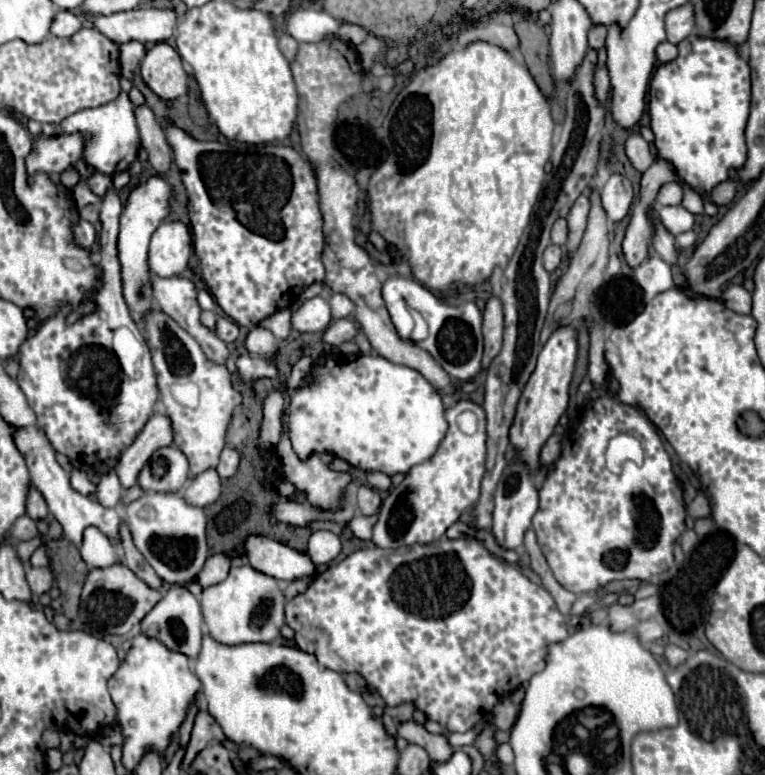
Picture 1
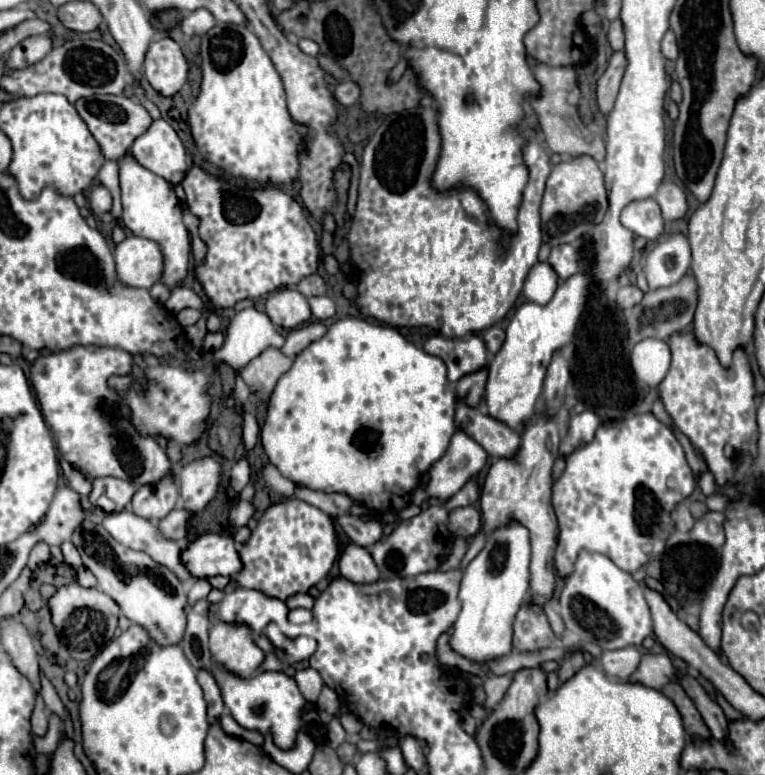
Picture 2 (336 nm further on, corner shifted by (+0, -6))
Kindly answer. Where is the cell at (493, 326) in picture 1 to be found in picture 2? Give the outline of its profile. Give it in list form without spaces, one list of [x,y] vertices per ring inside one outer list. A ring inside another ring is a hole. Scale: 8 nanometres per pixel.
[[[486,369],[464,375],[458,383],[456,383],[456,399],[464,401],[468,407],[476,407],[484,395],[484,387],[486,387]]]

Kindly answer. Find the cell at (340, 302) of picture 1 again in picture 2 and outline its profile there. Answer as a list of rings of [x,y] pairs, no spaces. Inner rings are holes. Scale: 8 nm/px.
[[[328,295],[308,297],[308,303],[310,303],[310,309],[312,309],[312,315],[320,321],[326,321],[326,319],[334,317],[334,313],[336,313],[336,305]]]

